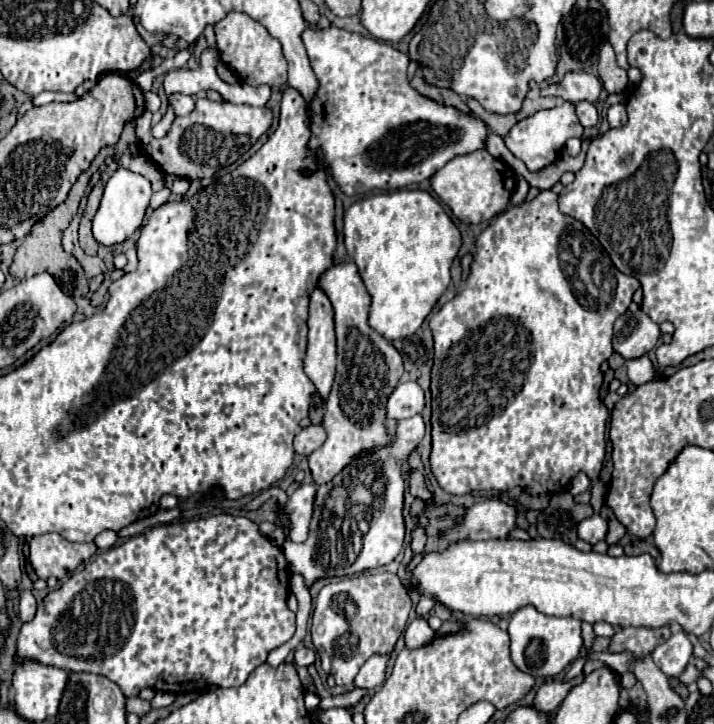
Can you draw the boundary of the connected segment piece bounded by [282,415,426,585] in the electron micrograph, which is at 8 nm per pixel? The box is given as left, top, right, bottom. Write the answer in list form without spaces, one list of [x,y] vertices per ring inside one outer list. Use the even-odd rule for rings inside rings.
[[[422,415],[402,419],[388,449],[352,461],[328,485],[318,487],[308,541],[296,545],[286,539],[282,545],[292,571],[302,573],[308,585],[320,577],[354,575],[394,561],[404,543],[404,477],[400,463],[422,441],[424,433]]]

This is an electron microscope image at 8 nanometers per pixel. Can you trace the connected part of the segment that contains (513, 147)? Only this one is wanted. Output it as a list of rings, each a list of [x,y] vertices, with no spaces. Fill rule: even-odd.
[[[564,101],[558,107],[538,111],[532,117],[526,117],[526,119],[518,121],[508,131],[508,135],[504,135],[504,143],[506,143],[506,147],[510,149],[510,153],[514,157],[524,161],[528,171],[540,171],[540,169],[548,167],[550,163],[554,163],[560,157],[560,153],[562,153],[562,149],[566,145],[566,139],[570,139],[570,137],[578,137],[580,139],[582,133],[584,133],[584,127],[580,125],[580,121],[576,117],[574,103]]]

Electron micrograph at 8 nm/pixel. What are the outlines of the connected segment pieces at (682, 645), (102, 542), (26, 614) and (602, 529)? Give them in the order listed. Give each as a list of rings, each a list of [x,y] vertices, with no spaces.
[[[684,631],[672,633],[668,641],[658,645],[652,653],[654,663],[666,677],[678,677],[692,657],[692,643]]]
[[[102,531],[102,533],[94,539],[94,543],[96,543],[98,549],[110,549],[116,541],[118,541],[118,533],[116,533],[116,531]]]
[[[22,589],[20,591],[20,619],[30,621],[34,613],[36,613],[36,599],[30,589]]]
[[[592,515],[578,525],[578,537],[588,543],[598,543],[608,533],[608,521],[602,515]]]

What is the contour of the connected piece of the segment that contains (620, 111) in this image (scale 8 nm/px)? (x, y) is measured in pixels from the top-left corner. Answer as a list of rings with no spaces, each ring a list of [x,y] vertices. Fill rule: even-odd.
[[[622,103],[612,105],[608,109],[608,125],[610,127],[622,127],[626,123],[626,107]]]

